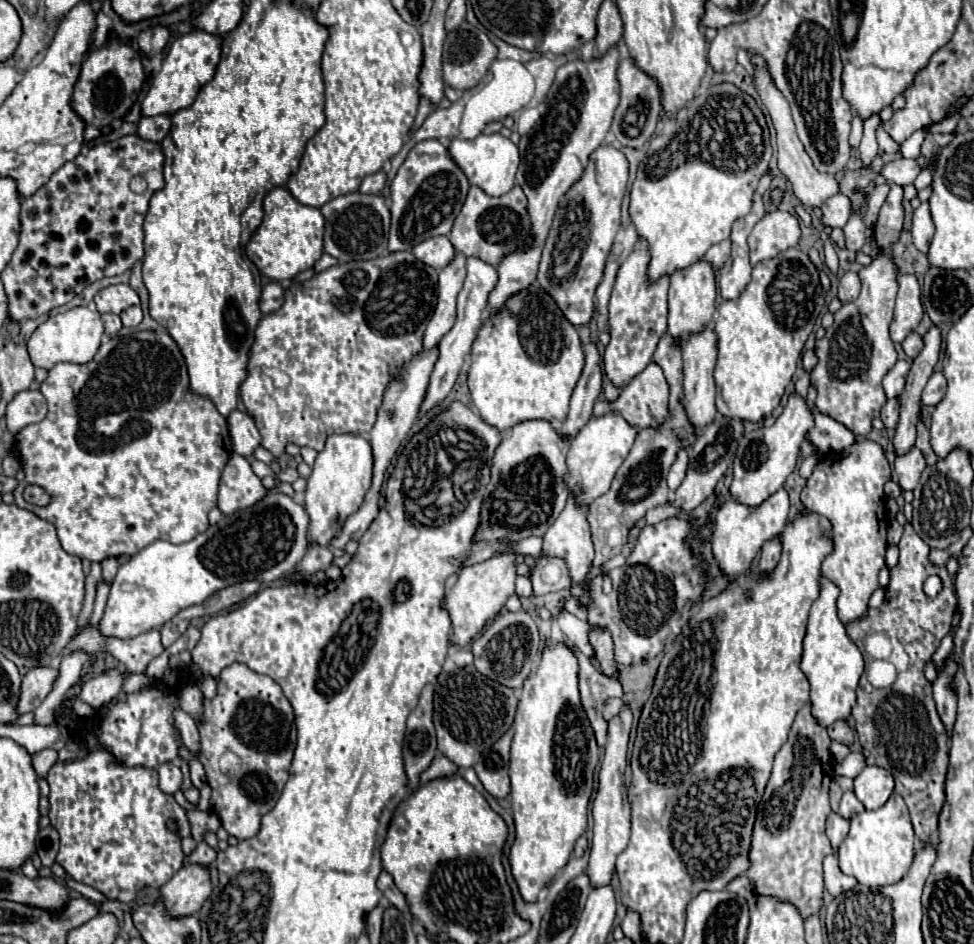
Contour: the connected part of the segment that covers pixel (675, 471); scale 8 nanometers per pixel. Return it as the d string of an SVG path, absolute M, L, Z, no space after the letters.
M680 450L678 460L672 464L670 474L668 474L668 488L674 492L678 488L678 484L682 484L684 476L686 476L686 468L688 468L688 452Z

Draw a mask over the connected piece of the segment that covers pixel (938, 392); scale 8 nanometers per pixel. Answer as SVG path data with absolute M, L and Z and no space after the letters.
M934 372L922 392L922 404L936 406L946 394L946 378L942 372Z

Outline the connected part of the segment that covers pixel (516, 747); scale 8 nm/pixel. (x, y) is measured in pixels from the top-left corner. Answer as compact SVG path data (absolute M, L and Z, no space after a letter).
M558 640L544 650L540 666L522 688L510 748L510 804L516 838L508 860L524 902L536 902L540 888L566 866L576 840L586 832L596 764L598 744L580 704L578 660L572 646Z

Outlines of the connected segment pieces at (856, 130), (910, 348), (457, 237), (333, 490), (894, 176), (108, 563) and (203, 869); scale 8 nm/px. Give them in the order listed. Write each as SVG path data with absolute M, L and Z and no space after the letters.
M858 116L852 118L852 132L850 132L850 148L858 148L862 140L862 120Z
M912 332L912 334L902 342L902 348L904 348L906 356L912 360L912 358L916 358L916 356L918 356L918 352L924 348L924 340L922 340L922 336L920 336L920 334Z
M470 186L468 198L456 216L454 228L450 232L450 242L458 252L466 256L478 256L492 266L498 266L500 260L512 252L518 252L530 244L530 216L528 216L528 202L520 186L514 186L500 198L494 198L490 204L490 196L480 188Z
M330 434L324 450L318 454L306 486L306 512L310 516L310 538L322 546L330 546L334 532L344 520L362 506L372 482L372 446L360 434Z
M896 158L882 168L882 174L888 182L896 182L896 184L902 184L902 186L912 184L920 172L922 172L922 166L918 166L916 158L912 158L912 160Z
M106 558L106 560L102 562L102 572L104 572L104 580L106 580L108 584L112 584L114 576L116 576L116 570L118 570L118 560L116 560L116 558Z
M192 864L180 868L160 888L158 898L164 900L166 910L170 910L172 916L188 916L200 912L210 892L212 892L212 882L210 882L208 866Z

